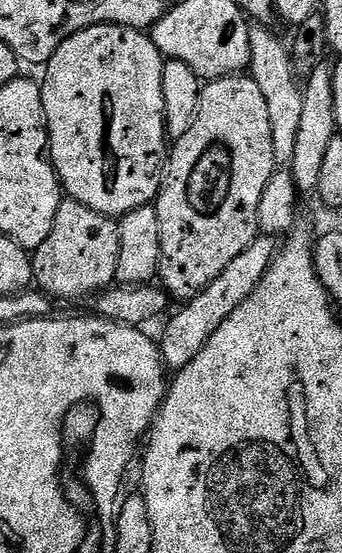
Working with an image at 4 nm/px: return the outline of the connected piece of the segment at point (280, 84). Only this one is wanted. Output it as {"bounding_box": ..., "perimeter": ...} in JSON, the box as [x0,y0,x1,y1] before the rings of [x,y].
{"bounding_box":[249,25,302,164],"perimeter":[[[264,25],[249,26],[250,33],[250,74],[262,89],[266,100],[266,110],[270,112],[270,133],[274,137],[274,157],[277,164],[291,164],[294,157],[294,144],[298,138],[298,128],[302,118],[302,87],[296,70],[292,67],[289,48],[276,35],[268,32]]]}

